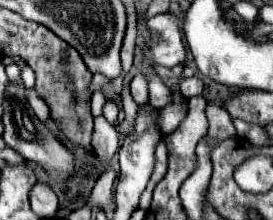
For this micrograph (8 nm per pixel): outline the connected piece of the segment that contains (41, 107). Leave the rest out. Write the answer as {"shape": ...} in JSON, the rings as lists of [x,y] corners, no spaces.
{"shape":[[[33,88],[29,90],[29,102],[31,102],[31,108],[35,110],[37,118],[39,118],[43,124],[47,124],[47,120],[49,120],[49,108],[47,108],[47,104],[35,94]]]}

